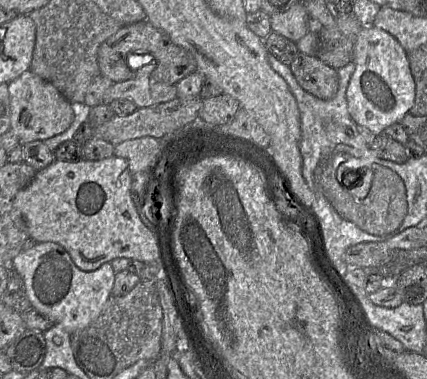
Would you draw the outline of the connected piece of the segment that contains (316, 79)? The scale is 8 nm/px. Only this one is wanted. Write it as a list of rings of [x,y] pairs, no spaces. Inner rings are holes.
[[[299,52],[289,67],[299,85],[308,93],[322,100],[330,100],[336,95],[338,72],[316,55]]]

